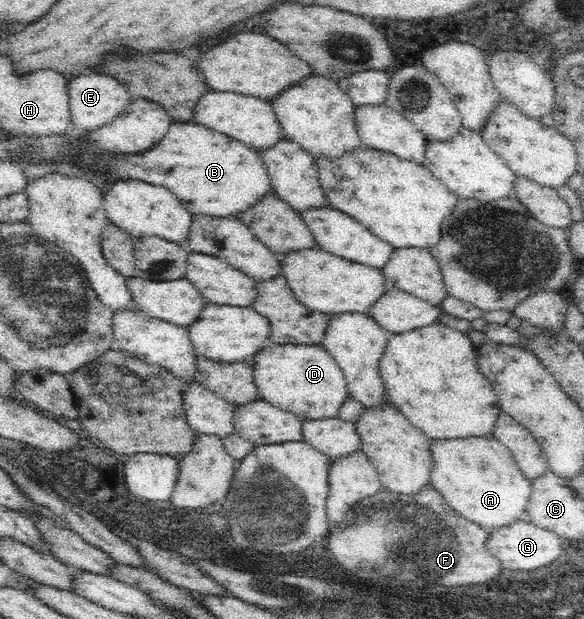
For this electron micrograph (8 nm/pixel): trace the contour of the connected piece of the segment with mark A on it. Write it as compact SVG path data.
M496 438L432 439L430 450L431 486L442 493L448 505L460 517L489 532L526 519L532 482L519 470L510 450Z

